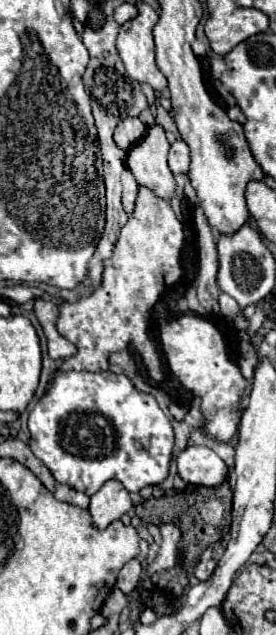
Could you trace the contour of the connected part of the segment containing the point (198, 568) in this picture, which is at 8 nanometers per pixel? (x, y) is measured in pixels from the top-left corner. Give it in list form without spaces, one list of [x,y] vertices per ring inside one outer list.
[[[199,559],[191,565],[191,571],[199,581],[205,581],[215,571],[215,565],[217,565],[215,559]]]

